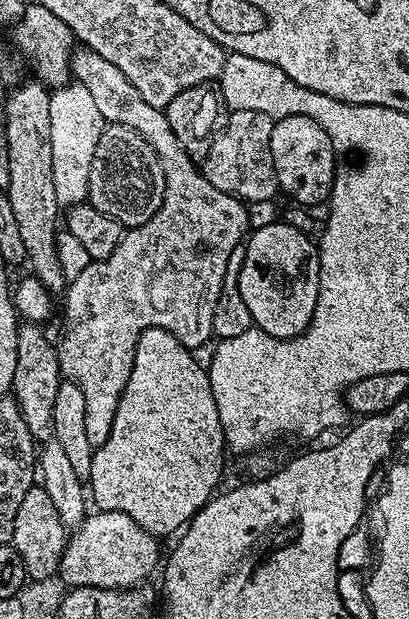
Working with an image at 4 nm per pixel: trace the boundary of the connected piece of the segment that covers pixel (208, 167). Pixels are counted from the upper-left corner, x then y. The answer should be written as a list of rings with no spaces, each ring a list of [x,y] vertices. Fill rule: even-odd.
[[[259,110],[229,112],[203,161],[207,182],[211,182],[215,190],[223,190],[246,202],[273,200],[279,192],[275,162],[271,158],[271,130],[274,123],[267,114],[259,114]]]

